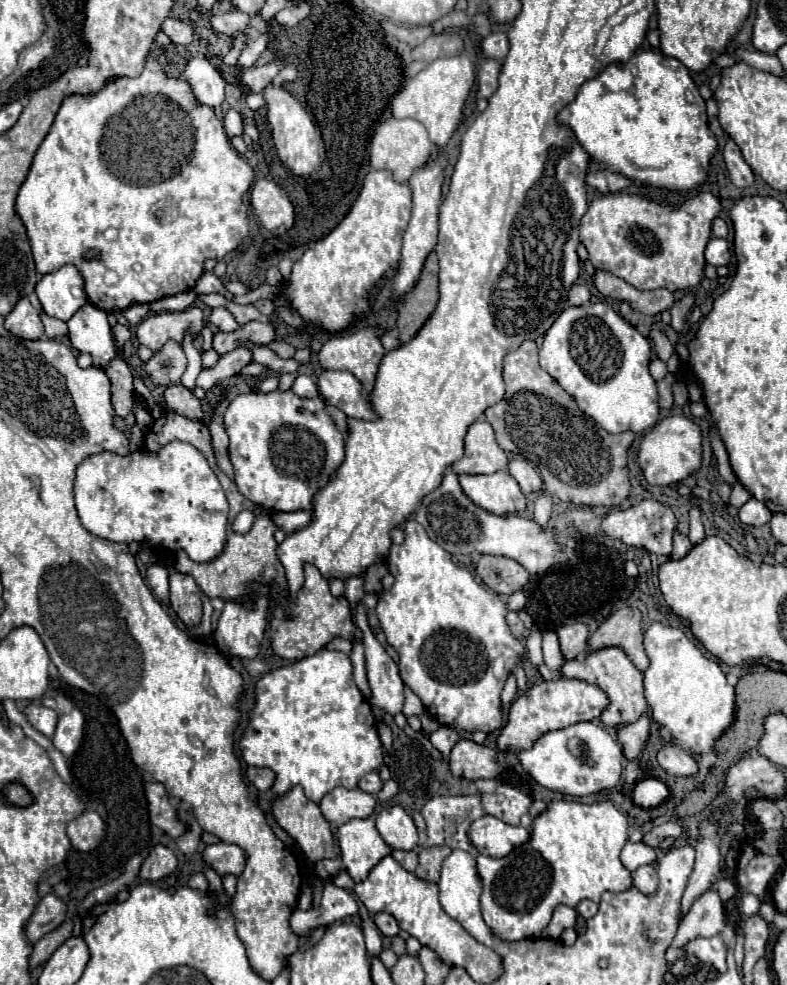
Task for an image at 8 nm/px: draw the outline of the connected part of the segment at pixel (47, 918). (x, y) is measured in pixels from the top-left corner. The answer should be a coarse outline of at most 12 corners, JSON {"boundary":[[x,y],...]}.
{"boundary":[[57,896],[41,898],[23,930],[35,944],[67,920]]}

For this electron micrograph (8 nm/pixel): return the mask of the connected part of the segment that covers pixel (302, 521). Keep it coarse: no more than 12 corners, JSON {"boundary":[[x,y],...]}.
{"boundary":[[275,512],[277,528],[291,534],[311,520],[311,512]]}

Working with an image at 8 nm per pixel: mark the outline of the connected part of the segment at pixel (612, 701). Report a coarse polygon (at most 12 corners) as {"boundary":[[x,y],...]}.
{"boundary":[[619,646],[565,660],[561,676],[607,694],[605,726],[647,710],[643,674]]}

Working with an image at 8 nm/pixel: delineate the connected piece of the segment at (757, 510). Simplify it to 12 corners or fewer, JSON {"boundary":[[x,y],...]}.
{"boundary":[[751,498],[739,508],[739,520],[747,526],[763,526],[771,512]]}

